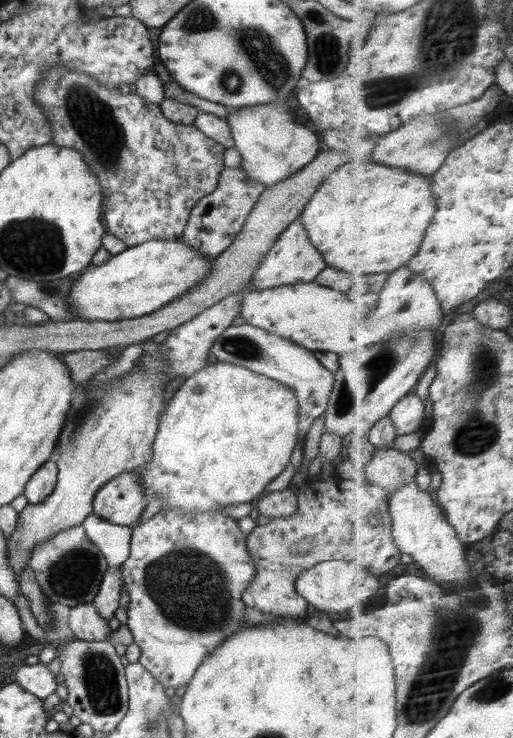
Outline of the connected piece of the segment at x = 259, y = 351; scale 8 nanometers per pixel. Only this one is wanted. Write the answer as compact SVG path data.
M248 324L226 328L226 331L213 342L210 351L219 361L244 366L294 390L299 406L298 435L296 435L296 445L290 457L290 464L293 464L297 472L303 457L302 440L305 439L314 420L325 413L329 396L334 388L334 368L325 368L314 356L313 351Z

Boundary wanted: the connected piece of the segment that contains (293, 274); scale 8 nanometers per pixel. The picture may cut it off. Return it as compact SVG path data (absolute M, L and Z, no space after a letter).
M297 217L274 241L272 247L267 250L267 254L262 258L260 265L252 274L252 286L254 290L271 289L275 286L284 286L294 283L309 283L318 276L327 265L324 263L318 250L310 244L310 240Z

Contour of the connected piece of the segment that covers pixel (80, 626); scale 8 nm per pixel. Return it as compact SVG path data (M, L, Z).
M92 603L71 607L69 627L76 638L84 641L108 641L112 629L108 620L104 620Z

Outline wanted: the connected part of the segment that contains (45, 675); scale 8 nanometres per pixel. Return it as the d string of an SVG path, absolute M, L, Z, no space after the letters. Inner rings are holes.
M46 663L25 664L16 672L16 683L43 702L54 694L59 686L55 676Z

